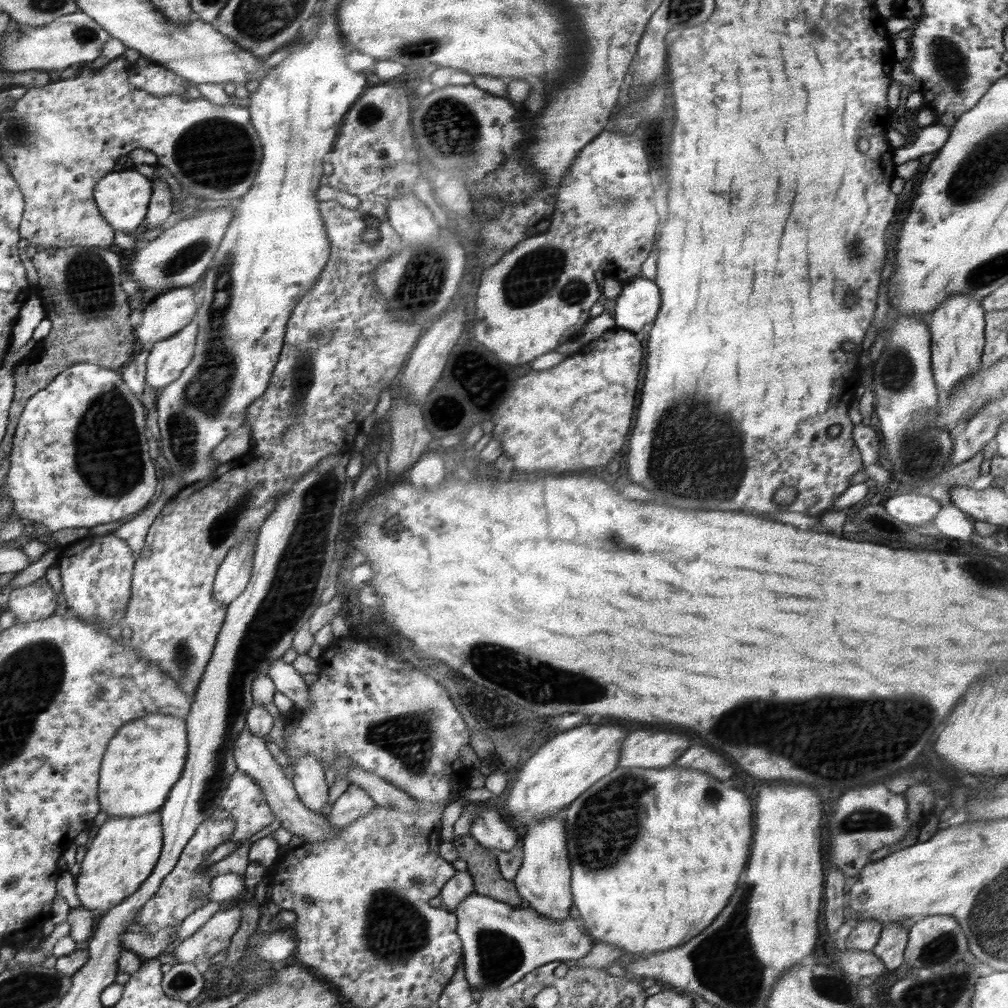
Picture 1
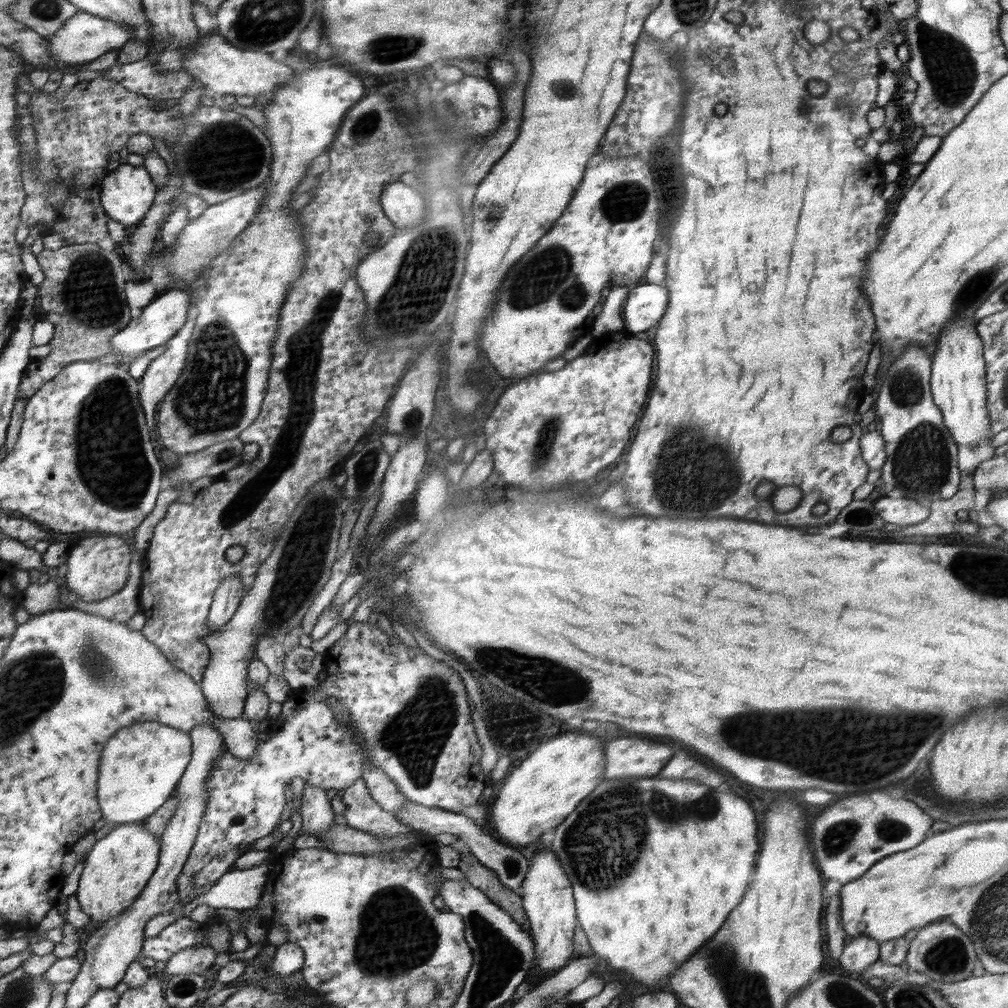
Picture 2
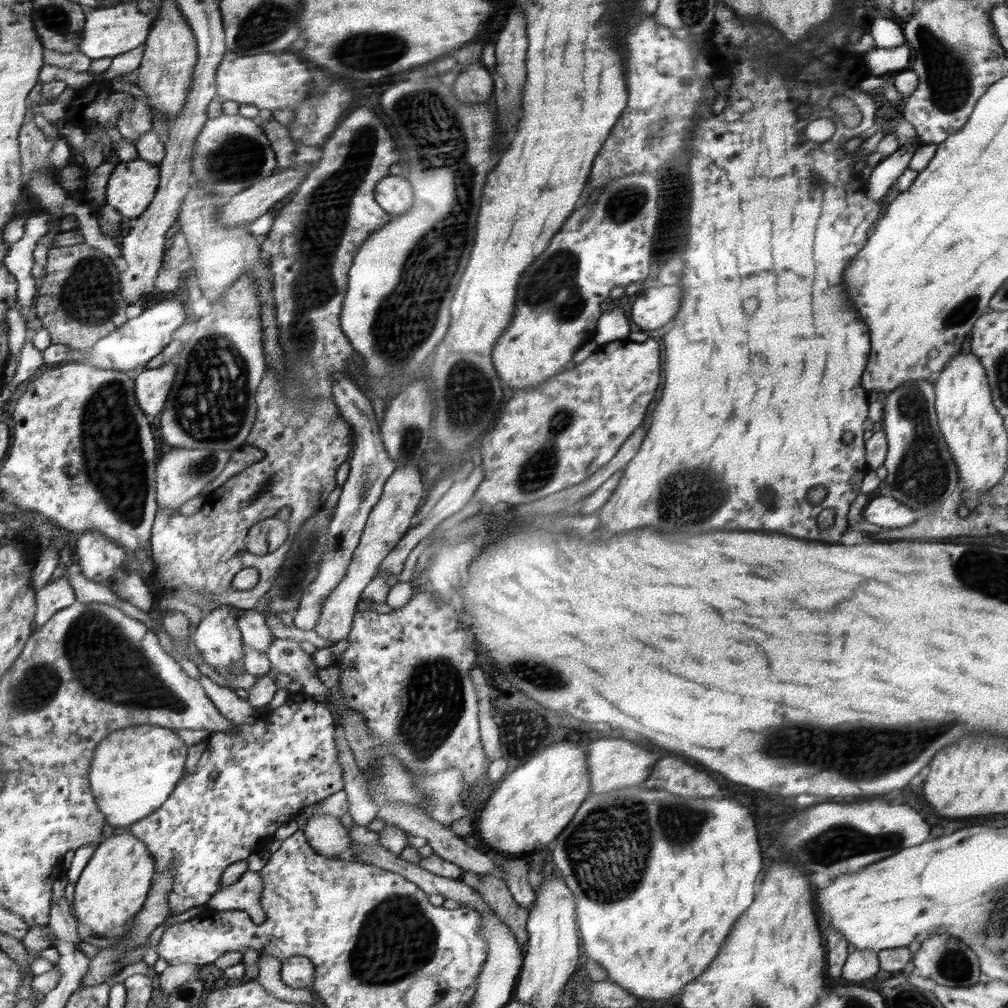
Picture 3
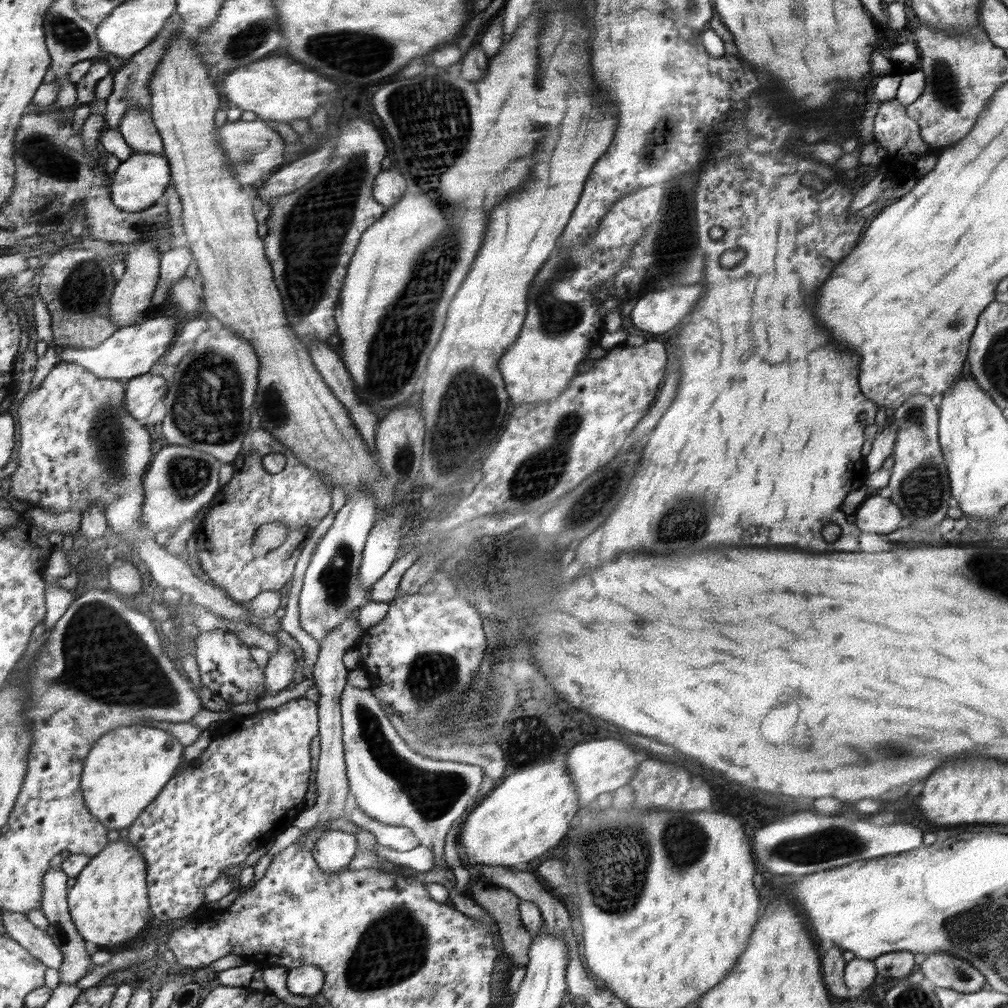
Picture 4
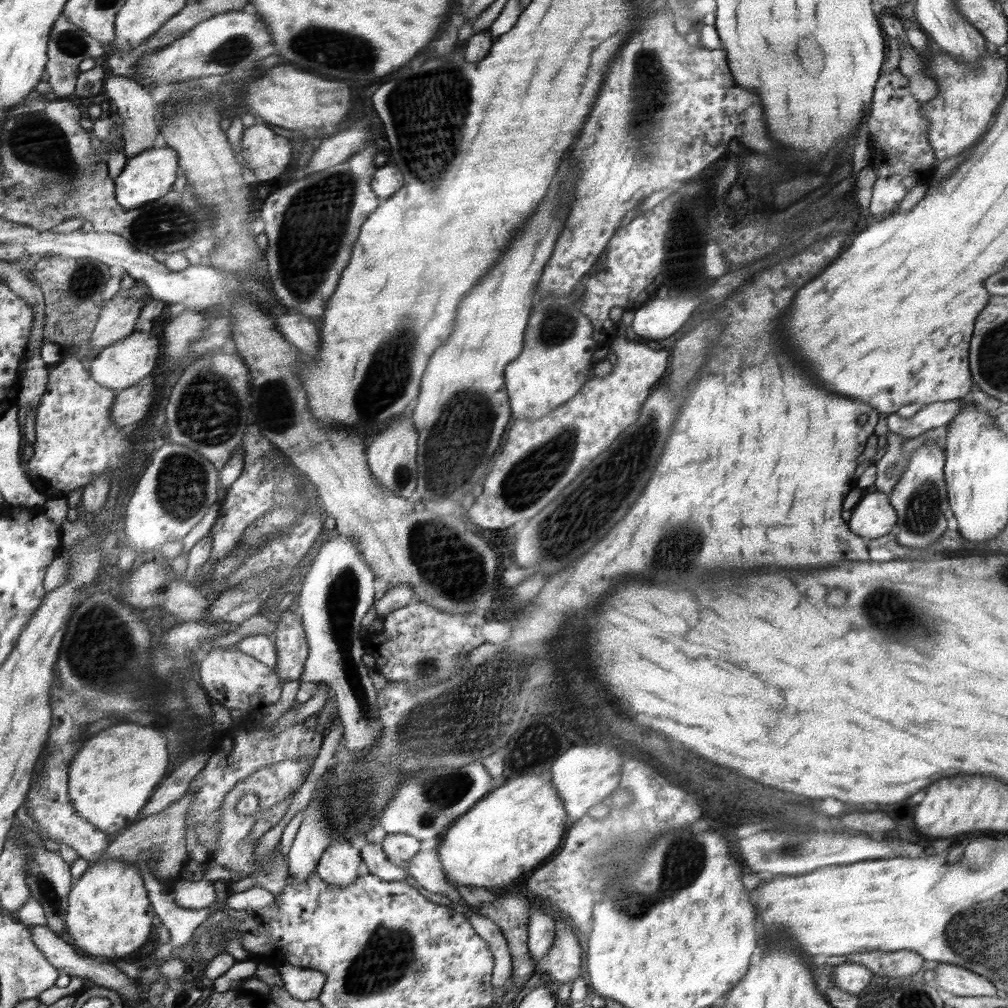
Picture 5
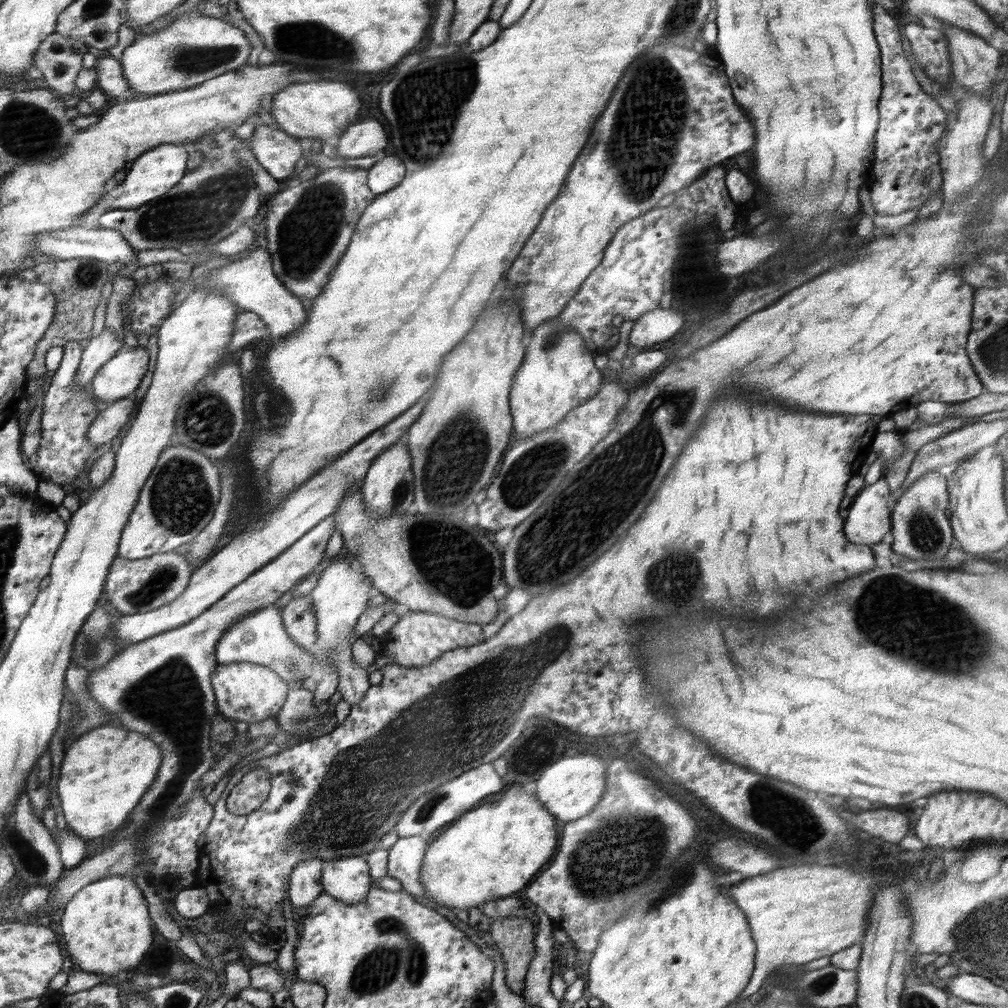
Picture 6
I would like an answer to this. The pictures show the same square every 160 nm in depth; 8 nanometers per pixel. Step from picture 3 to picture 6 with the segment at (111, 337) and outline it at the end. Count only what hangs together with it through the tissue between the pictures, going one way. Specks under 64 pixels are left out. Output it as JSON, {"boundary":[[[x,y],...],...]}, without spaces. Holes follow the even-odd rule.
{"boundary":[[[140,344],[120,350],[96,373],[89,389],[107,405],[131,396],[148,372],[148,351]]]}

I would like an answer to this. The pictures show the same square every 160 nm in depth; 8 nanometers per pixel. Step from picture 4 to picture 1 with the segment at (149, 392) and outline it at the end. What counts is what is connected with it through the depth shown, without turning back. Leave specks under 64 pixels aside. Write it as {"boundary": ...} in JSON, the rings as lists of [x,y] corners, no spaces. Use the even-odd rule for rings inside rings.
{"boundary":[[[191,321],[178,333],[173,334],[172,337],[154,344],[149,350],[147,358],[146,382],[148,386],[164,388],[164,386],[168,386],[171,382],[176,381],[182,374],[182,371],[190,364],[190,360],[195,354],[194,344],[198,340],[198,336],[197,321]]]}

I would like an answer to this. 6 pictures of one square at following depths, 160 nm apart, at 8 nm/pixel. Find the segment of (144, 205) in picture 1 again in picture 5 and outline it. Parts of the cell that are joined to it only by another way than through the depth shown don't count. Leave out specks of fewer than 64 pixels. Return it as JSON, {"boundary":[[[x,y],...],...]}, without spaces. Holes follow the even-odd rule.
{"boundary":[[[154,147],[143,150],[140,154],[127,159],[124,169],[116,177],[116,200],[128,210],[155,201],[170,192],[176,172],[178,172],[179,155],[170,147]]]}

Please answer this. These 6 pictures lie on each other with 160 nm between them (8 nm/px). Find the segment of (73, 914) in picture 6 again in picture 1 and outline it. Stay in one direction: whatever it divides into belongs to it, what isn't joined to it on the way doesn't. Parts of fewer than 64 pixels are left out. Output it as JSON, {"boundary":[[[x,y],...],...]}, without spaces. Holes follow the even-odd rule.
{"boundary":[[[160,813],[109,817],[86,851],[78,876],[76,894],[80,904],[91,912],[107,912],[134,894],[155,870],[163,850]]]}

